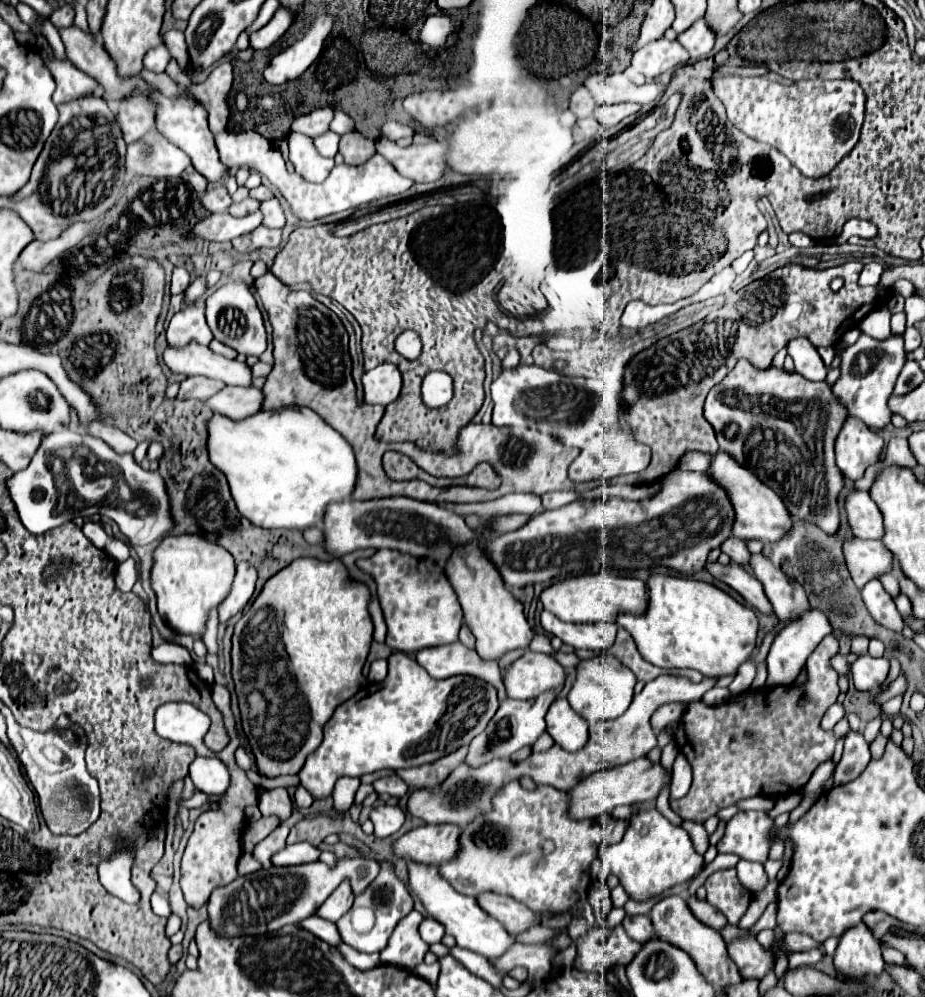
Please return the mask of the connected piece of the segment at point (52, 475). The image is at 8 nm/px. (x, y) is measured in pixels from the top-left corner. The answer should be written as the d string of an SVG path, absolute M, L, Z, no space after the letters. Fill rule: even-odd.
M71 430L53 432L47 436L29 466L15 472L5 484L23 526L35 536L45 534L47 530L53 530L69 520L91 516L105 516L113 520L135 546L149 544L165 530L173 528L169 524L169 498L165 496L163 478L159 472L143 470L135 462L133 454L117 454L101 438L83 436ZM87 452L91 452L97 460L95 468L91 468L97 478L87 478L85 474L91 460Z

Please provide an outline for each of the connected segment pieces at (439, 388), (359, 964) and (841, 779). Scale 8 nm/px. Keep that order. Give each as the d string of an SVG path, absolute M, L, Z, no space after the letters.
M429 372L423 380L421 402L427 408L441 408L453 396L453 380L445 372Z
M339 944L337 950L341 952L341 956L343 956L349 964L353 964L353 966L359 968L359 970L371 970L371 968L379 966L379 954L365 954L365 952L361 954L361 952L357 952L355 948L349 948L347 944Z
M849 732L845 738L843 756L841 756L841 760L833 772L833 786L849 784L851 780L855 780L865 770L869 760L871 760L869 744L863 740L863 734L861 732Z

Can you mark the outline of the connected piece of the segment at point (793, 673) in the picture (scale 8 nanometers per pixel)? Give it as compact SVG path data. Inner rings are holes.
M811 610L807 612L807 616L801 616L801 620L795 620L793 624L787 624L773 640L771 644L771 650L769 650L766 658L767 665L767 680L766 685L769 687L775 687L778 685L789 686L801 672L803 664L807 662L809 654L813 652L813 648L823 640L823 636L831 634L831 624L829 620L817 612L817 610Z

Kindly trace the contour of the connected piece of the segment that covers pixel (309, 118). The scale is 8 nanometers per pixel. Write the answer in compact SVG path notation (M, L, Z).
M317 108L309 114L303 114L299 116L293 124L291 124L291 132L301 132L311 138L323 134L329 130L329 124L331 124L331 118L333 118L333 110L331 108Z

